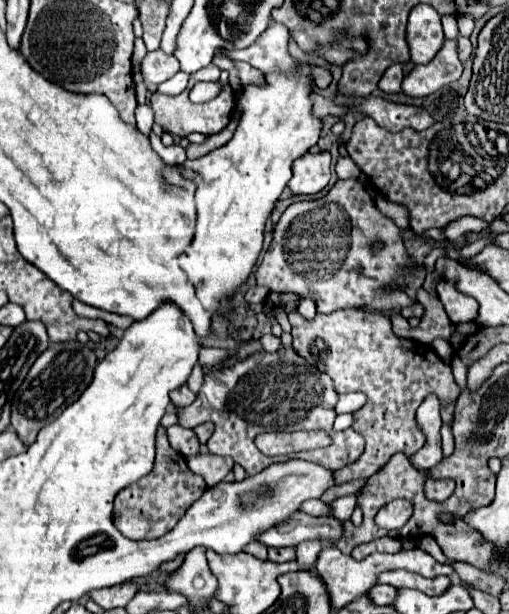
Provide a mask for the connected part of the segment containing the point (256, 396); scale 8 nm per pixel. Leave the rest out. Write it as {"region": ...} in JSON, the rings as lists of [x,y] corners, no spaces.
{"region":[[[281,346],[273,354],[255,352],[253,356],[249,356],[243,362],[237,362],[229,370],[219,370],[219,372],[207,374],[205,376],[205,384],[203,384],[203,388],[197,394],[197,400],[191,406],[175,410],[175,412],[179,414],[179,424],[185,426],[185,428],[195,428],[195,426],[199,426],[203,422],[213,422],[215,424],[215,432],[207,440],[209,452],[215,454],[215,456],[231,456],[237,464],[241,464],[245,468],[247,476],[253,476],[253,474],[261,472],[263,468],[267,468],[269,464],[285,460],[285,456],[265,456],[263,452],[259,452],[259,448],[253,442],[257,434],[275,432],[275,430],[279,430],[279,432],[325,430],[325,432],[329,432],[329,438],[331,438],[329,446],[317,448],[317,450],[309,450],[309,452],[297,452],[297,456],[303,458],[303,460],[309,460],[309,462],[317,462],[317,464],[321,464],[323,468],[329,468],[329,470],[339,470],[339,468],[355,462],[361,456],[361,452],[365,448],[365,442],[351,428],[347,428],[343,432],[337,432],[337,434],[333,432],[333,420],[335,420],[335,410],[333,408],[335,408],[335,402],[337,402],[337,394],[333,390],[331,378],[327,374],[319,372],[317,368],[309,366],[307,360],[301,358],[293,348],[283,348]]]}

